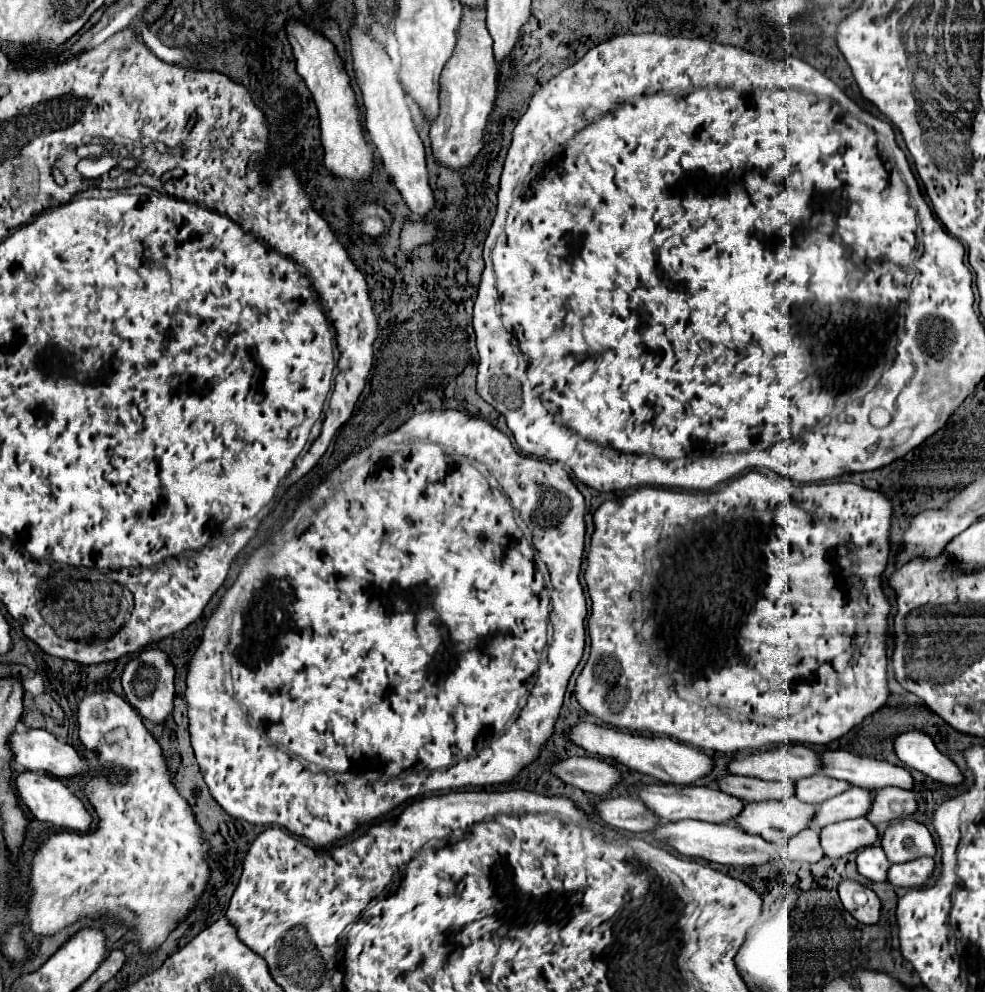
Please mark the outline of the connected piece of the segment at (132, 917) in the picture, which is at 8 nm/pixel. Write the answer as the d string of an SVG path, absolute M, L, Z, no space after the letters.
M98 692L82 698L78 704L78 728L82 744L94 750L104 766L120 768L126 774L126 780L122 786L104 786L104 776L92 778L92 786L86 786L86 796L100 816L98 830L86 834L54 834L36 852L32 862L32 930L34 934L52 936L82 916L94 916L108 910L130 924L140 936L140 948L150 952L190 914L198 896L204 892L208 884L208 846L200 836L200 826L196 824L188 802L170 782L168 766L158 742L150 732L146 732L140 716L124 698L114 692Z

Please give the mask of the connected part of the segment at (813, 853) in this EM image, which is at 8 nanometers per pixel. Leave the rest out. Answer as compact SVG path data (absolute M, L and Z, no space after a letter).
M806 828L792 838L776 842L776 858L792 860L792 862L818 862L824 858L824 852L818 842L818 832L814 828Z

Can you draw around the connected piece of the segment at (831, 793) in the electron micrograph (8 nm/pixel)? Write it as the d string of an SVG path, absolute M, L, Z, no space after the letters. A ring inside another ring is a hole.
M812 774L802 780L796 780L796 798L806 802L806 804L820 804L828 798L834 798L848 790L850 786L842 780L834 780L822 774Z

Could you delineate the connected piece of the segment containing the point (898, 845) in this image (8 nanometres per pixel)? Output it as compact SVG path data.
M904 818L892 822L882 832L882 850L886 852L890 862L900 864L918 856L934 856L936 844L924 824Z

